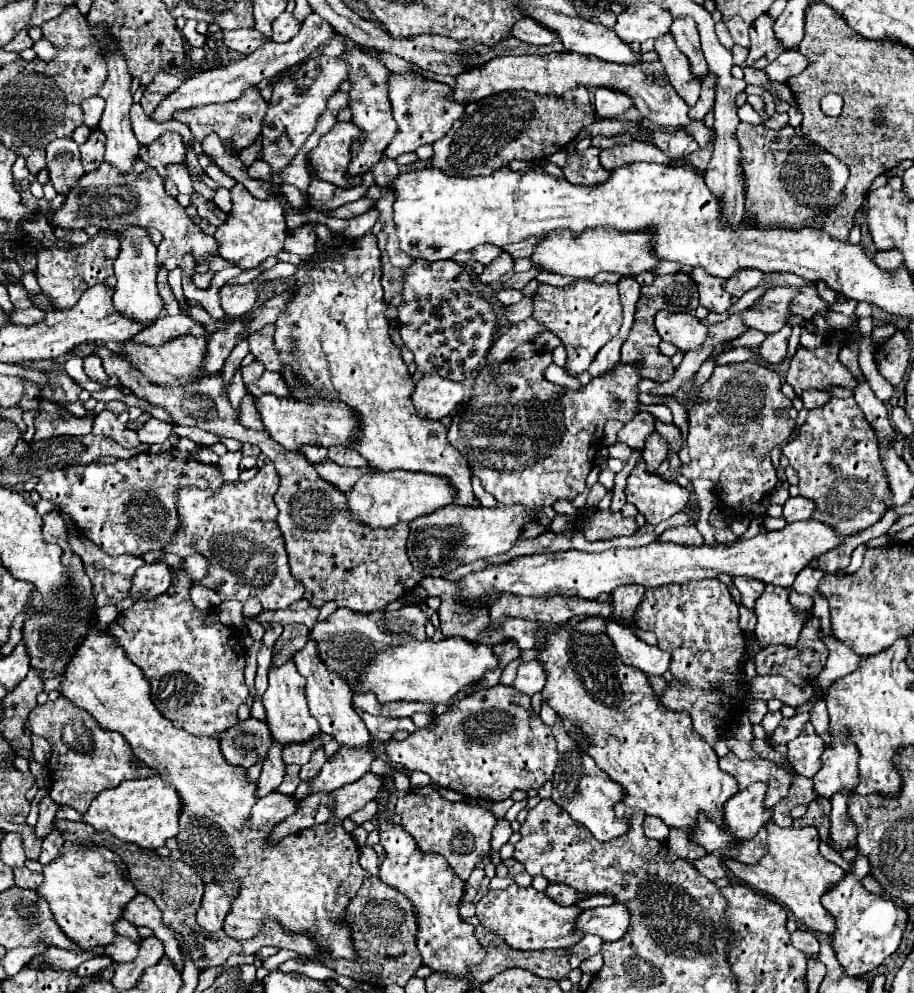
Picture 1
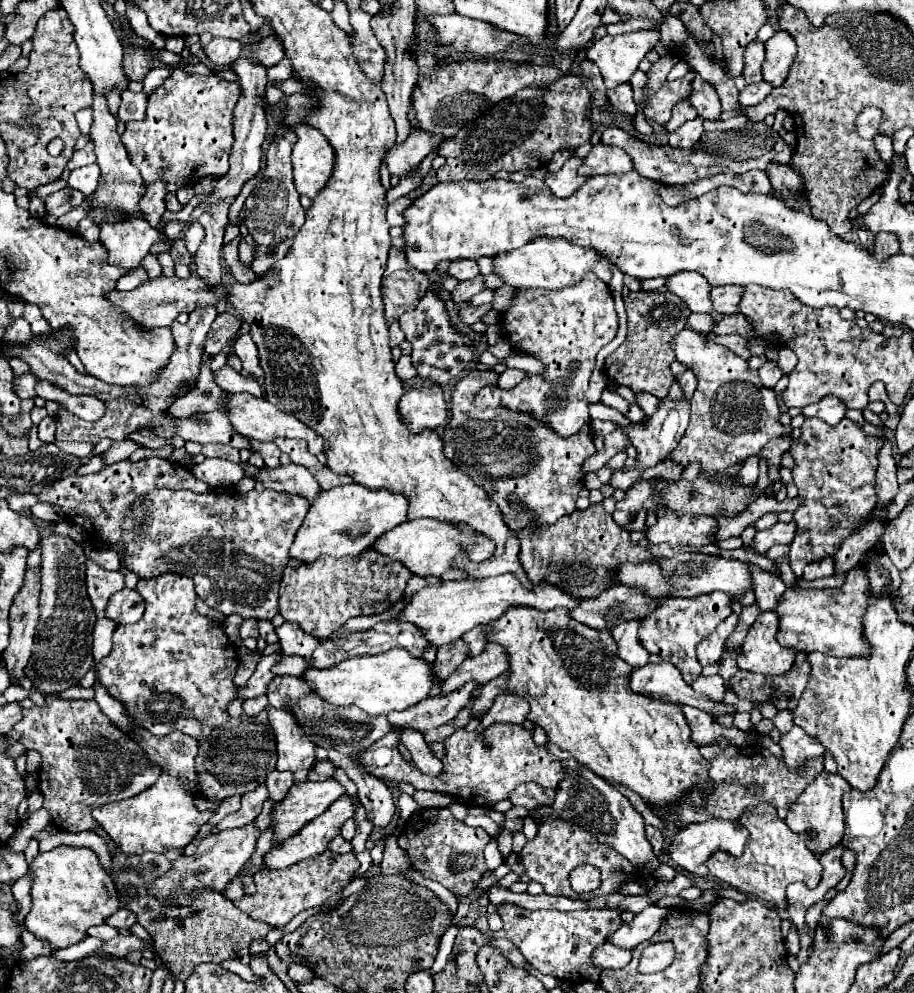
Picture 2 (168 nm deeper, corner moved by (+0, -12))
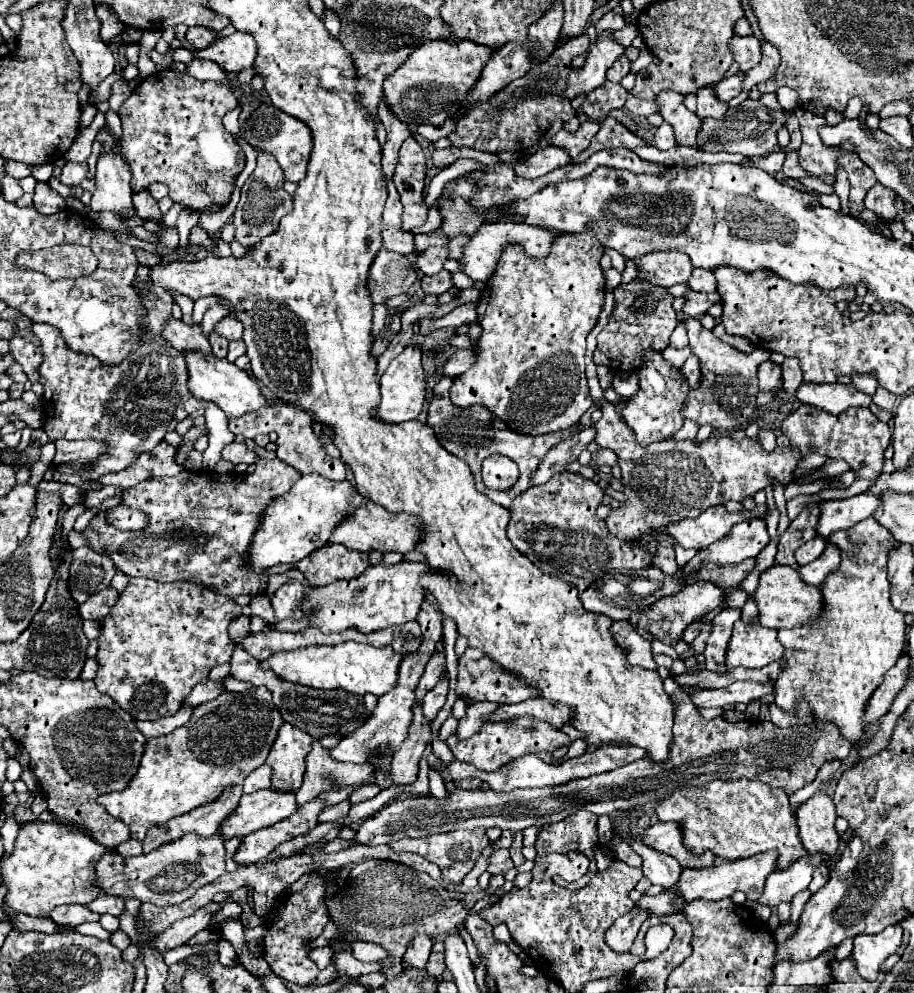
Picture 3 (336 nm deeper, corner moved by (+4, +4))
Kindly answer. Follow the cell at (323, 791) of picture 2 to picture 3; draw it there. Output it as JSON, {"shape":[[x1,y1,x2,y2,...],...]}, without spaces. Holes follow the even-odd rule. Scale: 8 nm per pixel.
{"shape":[[265,788,245,794,239,808,221,824,221,834,227,838,247,836,255,830,281,822,295,810,295,792,275,792,275,788]]}

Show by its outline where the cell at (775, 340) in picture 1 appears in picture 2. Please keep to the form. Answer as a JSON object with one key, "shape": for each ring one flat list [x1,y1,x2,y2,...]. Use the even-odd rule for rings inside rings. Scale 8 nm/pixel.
{"shape":[[767,362,763,368,759,368,759,376,765,388,773,388,781,378,781,370,777,368,775,362]]}

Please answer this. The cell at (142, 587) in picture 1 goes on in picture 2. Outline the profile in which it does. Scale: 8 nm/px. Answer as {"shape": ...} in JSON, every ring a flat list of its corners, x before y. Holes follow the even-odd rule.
{"shape":[[127,588,111,596,105,608,105,618,113,620,115,624,135,624,139,616,143,616,143,600,135,590]]}

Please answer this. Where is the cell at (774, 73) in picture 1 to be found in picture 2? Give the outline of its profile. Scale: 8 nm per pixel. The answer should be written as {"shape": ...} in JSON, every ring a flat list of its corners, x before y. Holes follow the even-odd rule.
{"shape":[[767,82,749,84,749,86,745,86,745,90,739,92,739,106,741,106,741,108,755,106,755,104,759,104,771,90,773,90,773,88,771,88,771,84,767,84]]}

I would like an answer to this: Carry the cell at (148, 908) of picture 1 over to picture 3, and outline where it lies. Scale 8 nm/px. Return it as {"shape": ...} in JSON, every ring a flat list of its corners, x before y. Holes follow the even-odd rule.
{"shape":[[97,896,91,904,87,904,93,912,97,912,97,914,113,914,113,916,119,916,121,912,123,912,123,908,125,908,125,904,123,904,123,900,121,898,117,898,117,896]]}

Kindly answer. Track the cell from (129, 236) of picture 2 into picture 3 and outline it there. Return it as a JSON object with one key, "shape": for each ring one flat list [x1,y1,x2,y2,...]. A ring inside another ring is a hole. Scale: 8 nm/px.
{"shape":[[99,130,97,138,105,142,105,148,101,152,101,158,97,160,97,182,89,208,95,212,113,212,121,220,133,218,135,206,131,200,133,190,129,186,131,170,119,156,119,148,115,148,115,138,109,130]]}

